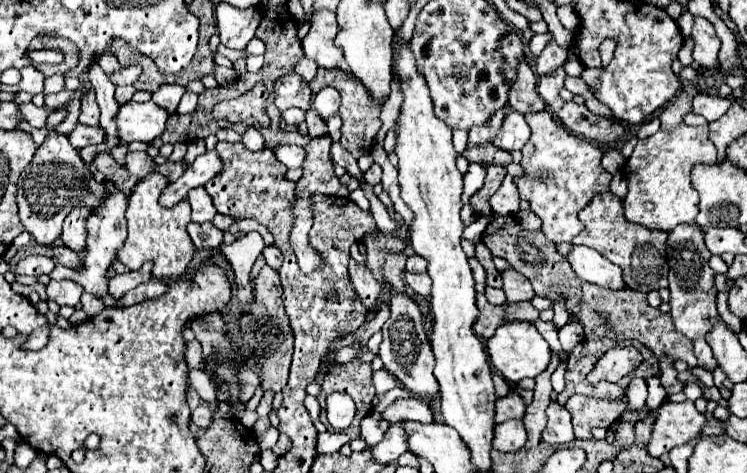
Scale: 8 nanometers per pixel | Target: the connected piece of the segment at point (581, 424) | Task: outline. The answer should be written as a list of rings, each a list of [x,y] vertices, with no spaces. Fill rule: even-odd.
[[[572,396],[566,402],[566,410],[572,414],[572,424],[576,438],[592,438],[594,426],[612,426],[624,412],[626,398],[620,402],[604,402],[588,396]]]

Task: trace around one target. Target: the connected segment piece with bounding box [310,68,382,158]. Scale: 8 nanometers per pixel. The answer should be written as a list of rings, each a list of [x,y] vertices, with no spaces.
[[[318,68],[316,78],[310,82],[313,94],[317,94],[324,86],[334,86],[340,96],[342,96],[342,138],[340,144],[354,156],[360,158],[362,154],[368,154],[372,148],[372,140],[376,136],[376,132],[380,130],[382,122],[380,122],[380,108],[372,106],[372,100],[368,98],[368,92],[364,90],[364,86],[360,86],[360,82],[356,82],[356,78],[352,78],[352,74],[334,68],[334,70],[324,70]]]

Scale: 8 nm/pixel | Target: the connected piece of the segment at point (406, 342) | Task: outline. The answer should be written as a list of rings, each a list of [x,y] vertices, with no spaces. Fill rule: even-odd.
[[[390,292],[390,318],[382,326],[382,344],[378,356],[384,362],[384,368],[400,380],[408,392],[412,392],[416,398],[434,402],[440,394],[440,386],[434,376],[434,354],[428,340],[428,334],[424,330],[422,314],[418,304],[408,296],[400,292]]]

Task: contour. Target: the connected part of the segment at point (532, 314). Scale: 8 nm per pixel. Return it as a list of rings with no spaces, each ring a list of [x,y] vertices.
[[[520,302],[520,304],[506,304],[506,322],[512,320],[524,320],[524,322],[536,322],[540,318],[540,312],[532,306],[532,302]]]

